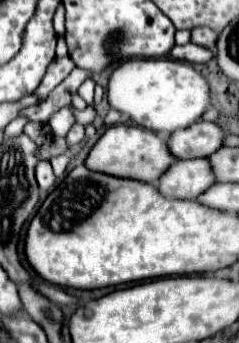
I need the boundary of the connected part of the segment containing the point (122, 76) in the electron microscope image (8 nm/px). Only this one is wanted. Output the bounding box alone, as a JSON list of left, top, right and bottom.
[109,59,211,135]

